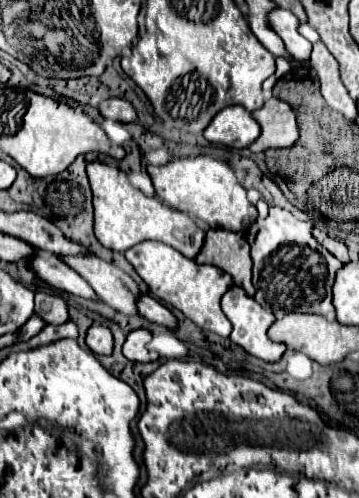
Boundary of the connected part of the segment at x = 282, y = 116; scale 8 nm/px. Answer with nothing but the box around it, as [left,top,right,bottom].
[250,96,300,152]

